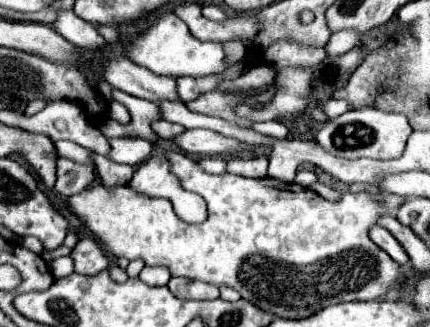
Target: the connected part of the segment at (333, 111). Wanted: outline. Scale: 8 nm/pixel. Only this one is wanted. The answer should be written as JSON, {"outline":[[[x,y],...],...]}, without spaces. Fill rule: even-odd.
{"outline":[[[328,99],[328,101],[322,105],[322,109],[324,109],[324,113],[332,119],[332,117],[338,117],[338,115],[346,113],[346,111],[352,109],[352,107],[350,107],[350,103],[346,103],[346,101],[342,101],[342,99]]]}

